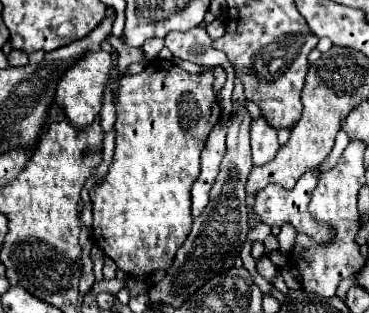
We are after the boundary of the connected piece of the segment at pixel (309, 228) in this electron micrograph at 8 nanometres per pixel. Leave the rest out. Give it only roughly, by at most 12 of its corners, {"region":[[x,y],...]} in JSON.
{"region":[[317,171],[293,189],[267,185],[255,197],[263,223],[293,223],[317,243],[331,241],[331,227],[309,211]]}

